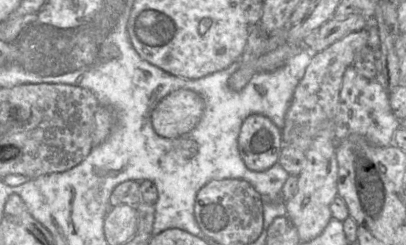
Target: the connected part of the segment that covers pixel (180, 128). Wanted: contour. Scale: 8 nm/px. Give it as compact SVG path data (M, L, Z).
M180 89L164 97L151 114L154 131L163 138L187 135L200 121L205 104L202 97L189 89Z

